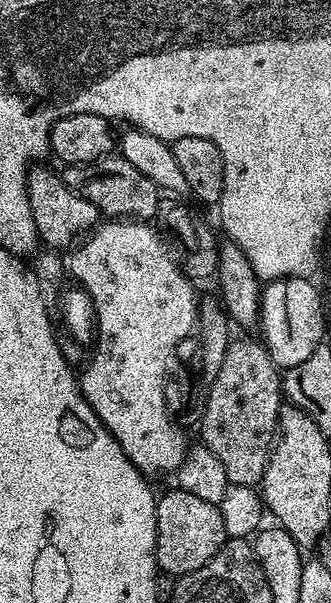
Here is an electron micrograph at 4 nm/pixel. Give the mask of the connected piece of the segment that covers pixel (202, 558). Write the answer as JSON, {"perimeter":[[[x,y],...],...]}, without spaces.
{"perimeter":[[[172,487],[172,492],[158,497],[155,505],[157,514],[157,538],[155,539],[155,563],[160,573],[168,572],[171,578],[188,576],[193,570],[205,566],[217,550],[227,543],[220,505],[205,502],[184,488]]]}

